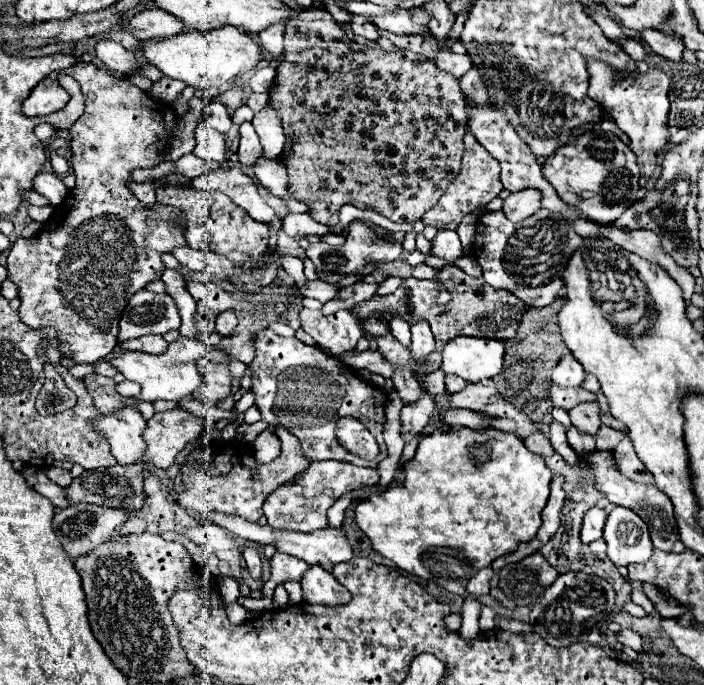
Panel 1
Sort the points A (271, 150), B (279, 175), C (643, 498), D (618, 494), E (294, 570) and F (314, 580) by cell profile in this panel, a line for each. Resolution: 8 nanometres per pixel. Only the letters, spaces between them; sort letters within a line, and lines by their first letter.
A
B
C D
E
F

